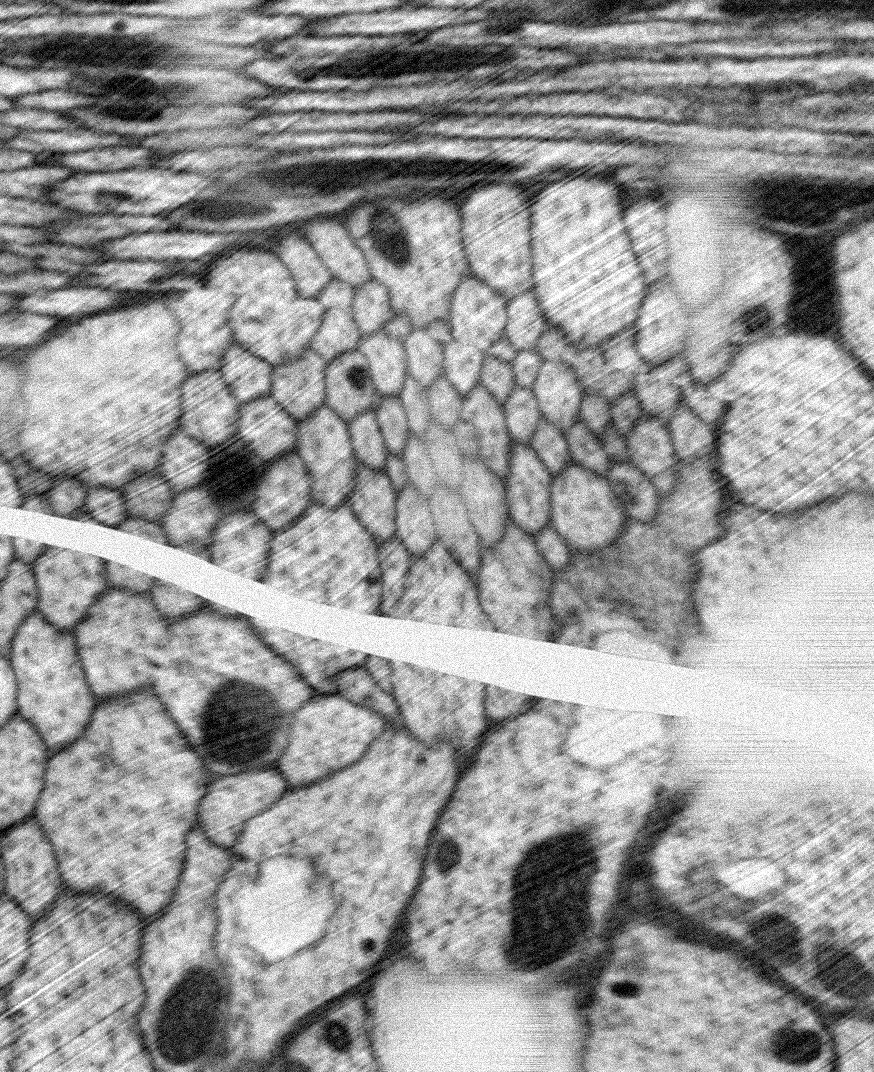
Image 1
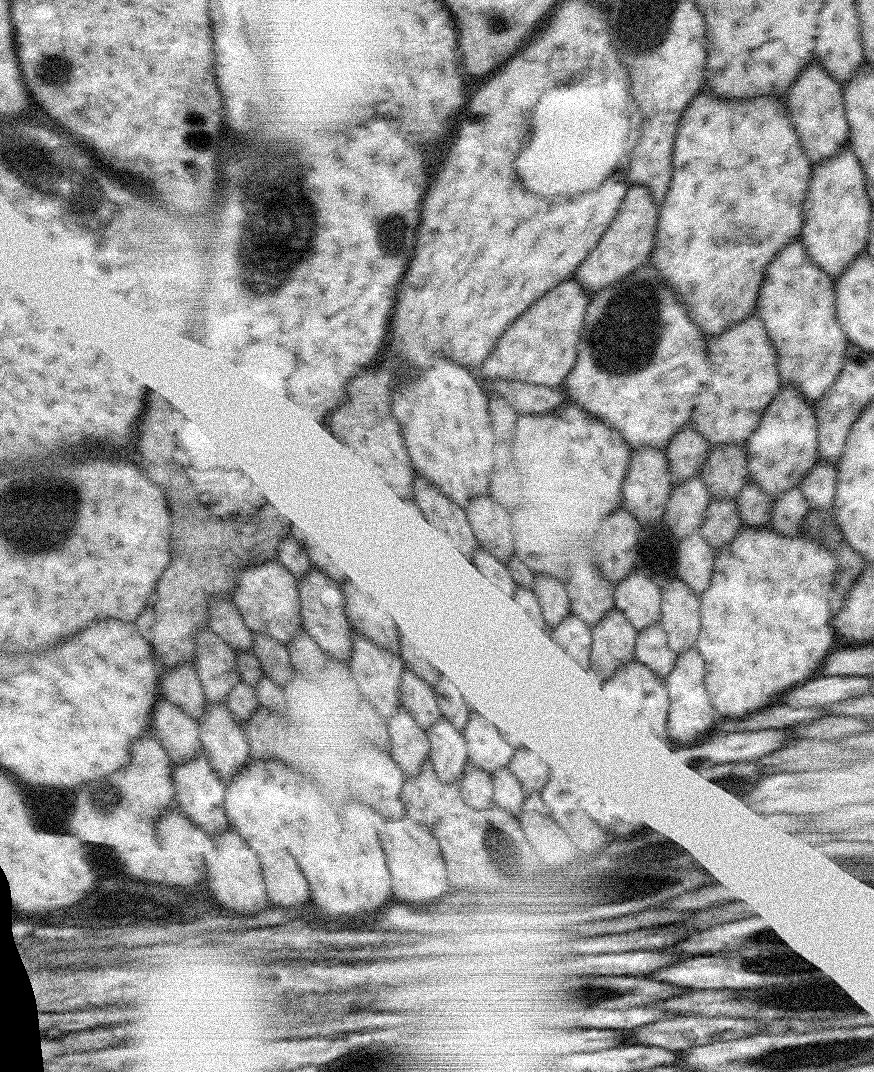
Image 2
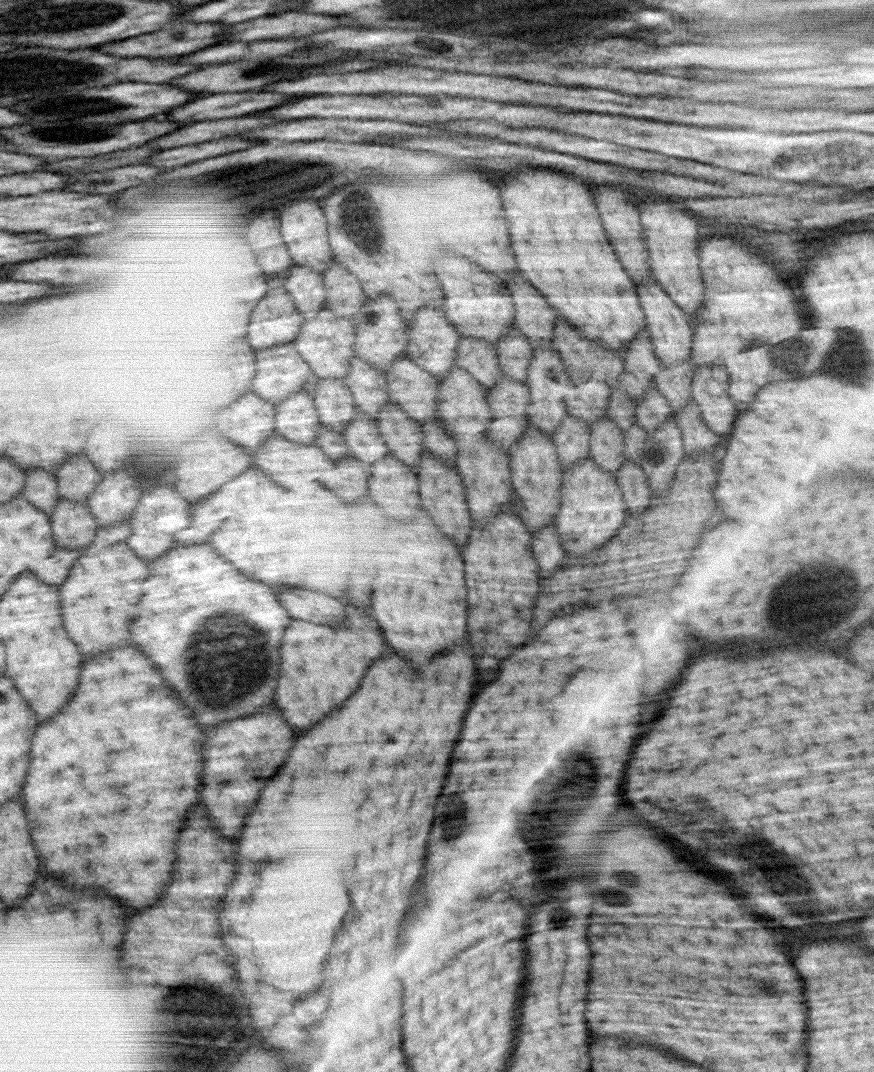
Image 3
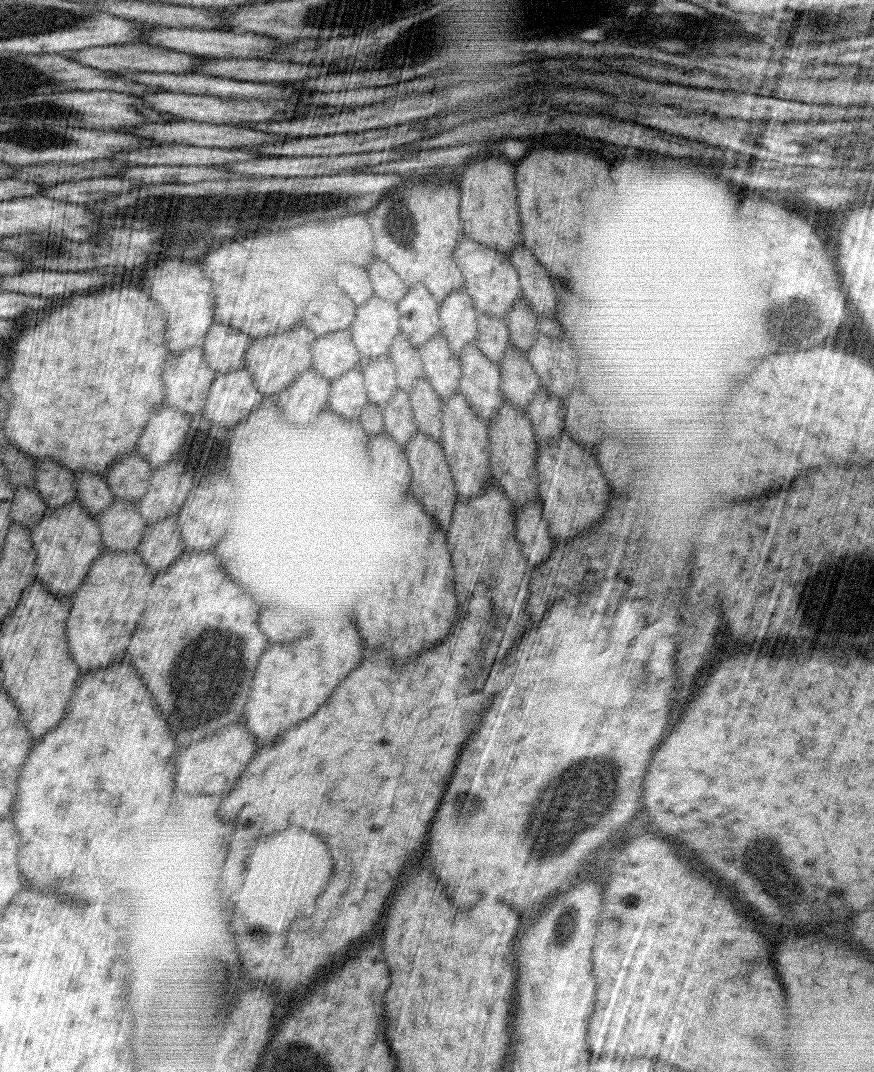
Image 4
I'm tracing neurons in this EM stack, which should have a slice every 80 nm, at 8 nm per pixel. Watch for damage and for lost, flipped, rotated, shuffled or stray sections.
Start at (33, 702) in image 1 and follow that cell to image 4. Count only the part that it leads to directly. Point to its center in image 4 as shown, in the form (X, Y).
(32, 640)

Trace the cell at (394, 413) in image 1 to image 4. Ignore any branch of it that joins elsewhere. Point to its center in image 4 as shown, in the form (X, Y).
(381, 379)

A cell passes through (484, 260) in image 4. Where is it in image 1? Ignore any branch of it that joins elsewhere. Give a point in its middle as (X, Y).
(476, 317)

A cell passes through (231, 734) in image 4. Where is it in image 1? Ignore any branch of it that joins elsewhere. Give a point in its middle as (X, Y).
(236, 798)

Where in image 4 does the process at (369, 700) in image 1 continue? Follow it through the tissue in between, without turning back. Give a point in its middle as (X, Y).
(281, 624)

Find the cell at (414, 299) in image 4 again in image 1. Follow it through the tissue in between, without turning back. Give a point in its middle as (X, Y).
(425, 356)

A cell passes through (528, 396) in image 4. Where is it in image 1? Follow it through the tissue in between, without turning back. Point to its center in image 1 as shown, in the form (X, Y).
(522, 413)

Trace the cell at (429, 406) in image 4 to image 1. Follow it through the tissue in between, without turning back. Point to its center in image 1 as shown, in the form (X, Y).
(446, 456)

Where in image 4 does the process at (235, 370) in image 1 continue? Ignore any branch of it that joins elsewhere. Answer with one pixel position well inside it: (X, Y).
(224, 348)

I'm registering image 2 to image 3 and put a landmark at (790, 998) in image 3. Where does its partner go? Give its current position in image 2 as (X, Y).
(33, 63)

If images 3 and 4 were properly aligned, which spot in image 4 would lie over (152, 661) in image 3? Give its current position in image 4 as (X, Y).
(141, 692)

